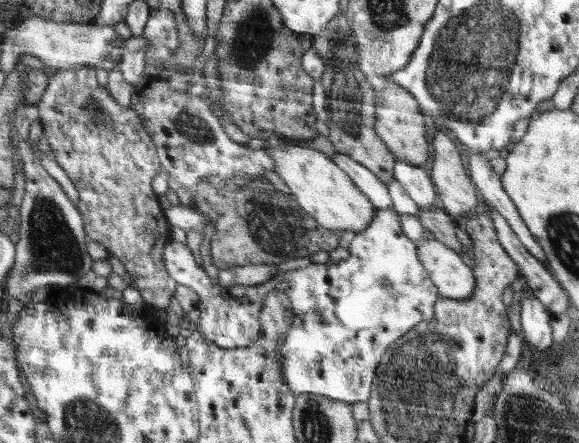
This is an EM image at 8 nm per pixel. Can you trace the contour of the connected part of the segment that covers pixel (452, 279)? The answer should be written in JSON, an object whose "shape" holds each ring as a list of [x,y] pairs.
{"shape":[[[425,238],[418,242],[419,261],[430,273],[430,278],[438,287],[438,294],[443,298],[467,300],[475,290],[475,274],[473,268],[461,262],[455,250],[446,243]]]}

